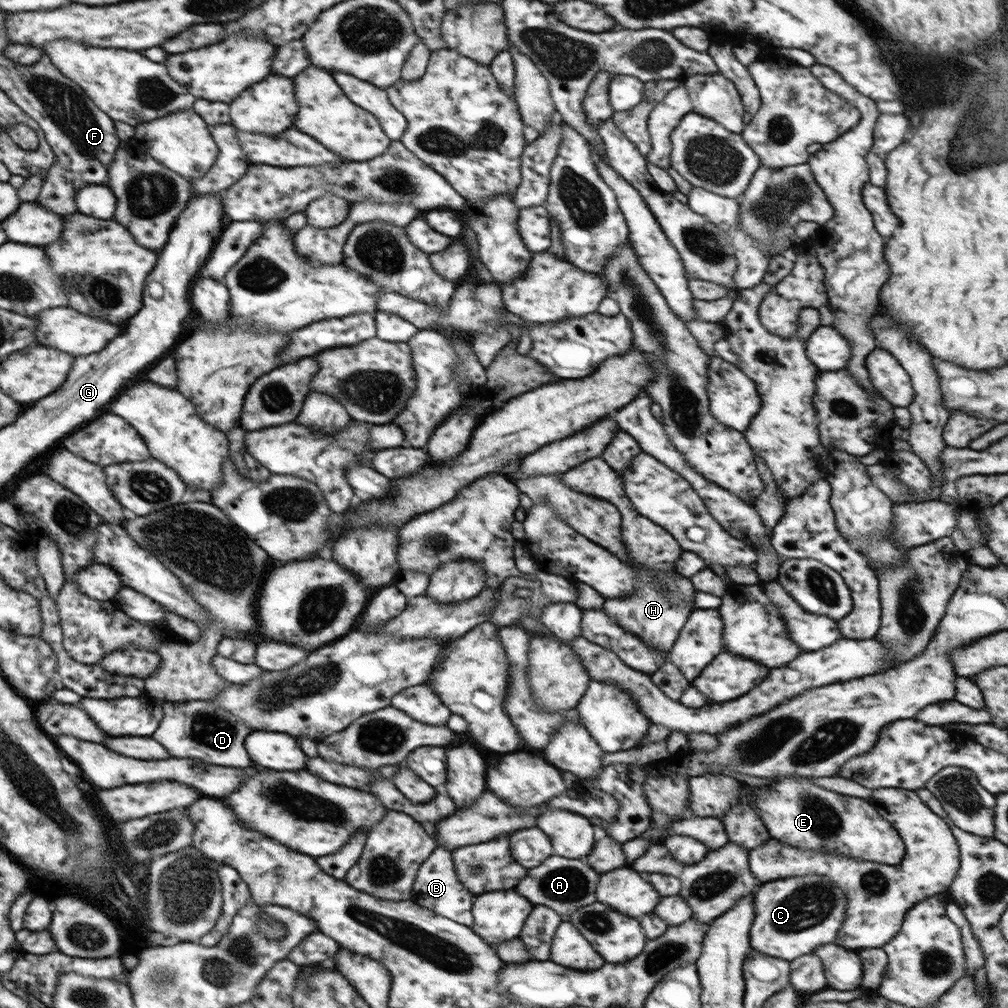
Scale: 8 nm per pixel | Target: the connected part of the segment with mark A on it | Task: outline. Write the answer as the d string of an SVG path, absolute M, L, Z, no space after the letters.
M550 856L544 864L527 870L522 882L515 886L516 893L524 896L532 905L541 905L562 915L571 915L580 908L592 905L596 901L596 887L600 873L588 866L582 859L570 860L560 856Z

